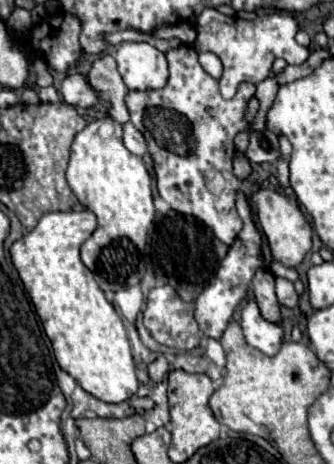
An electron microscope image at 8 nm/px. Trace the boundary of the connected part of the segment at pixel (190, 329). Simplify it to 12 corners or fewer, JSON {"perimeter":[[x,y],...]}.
{"perimeter":[[170,286],[152,288],[144,326],[168,348],[194,350],[194,304]]}

